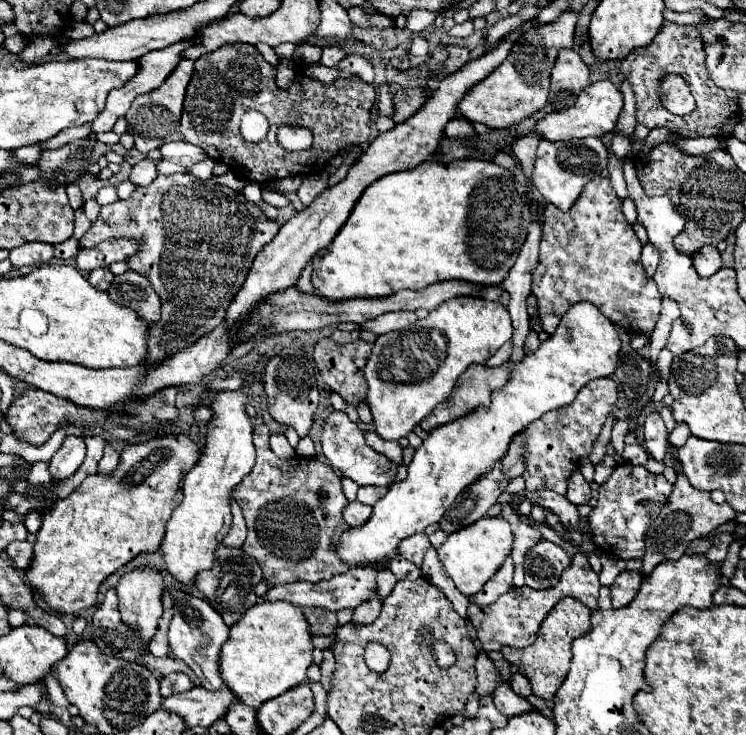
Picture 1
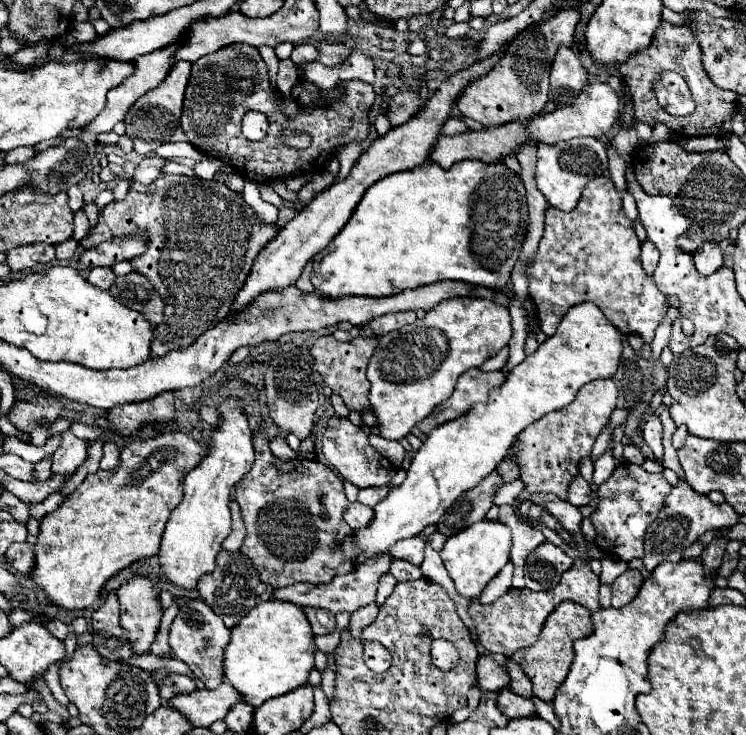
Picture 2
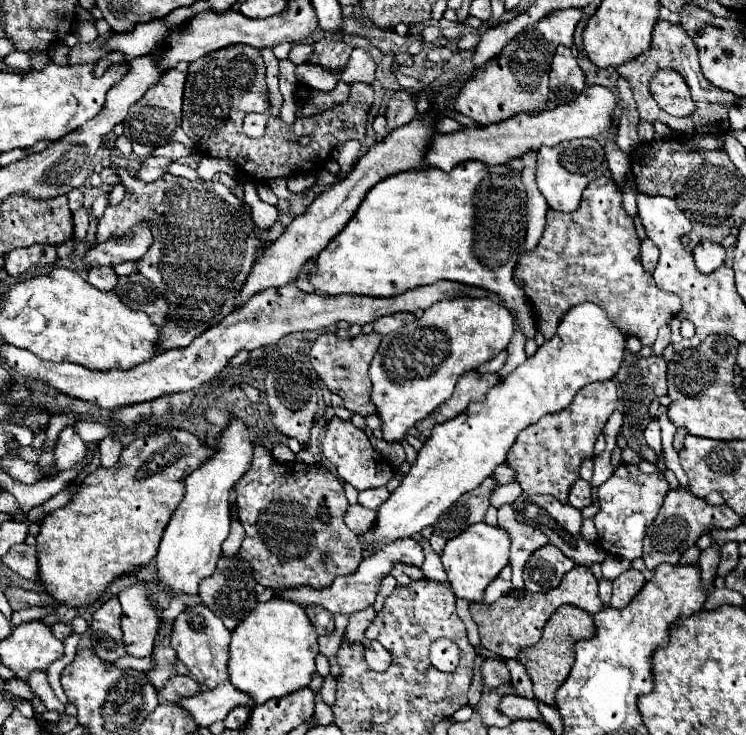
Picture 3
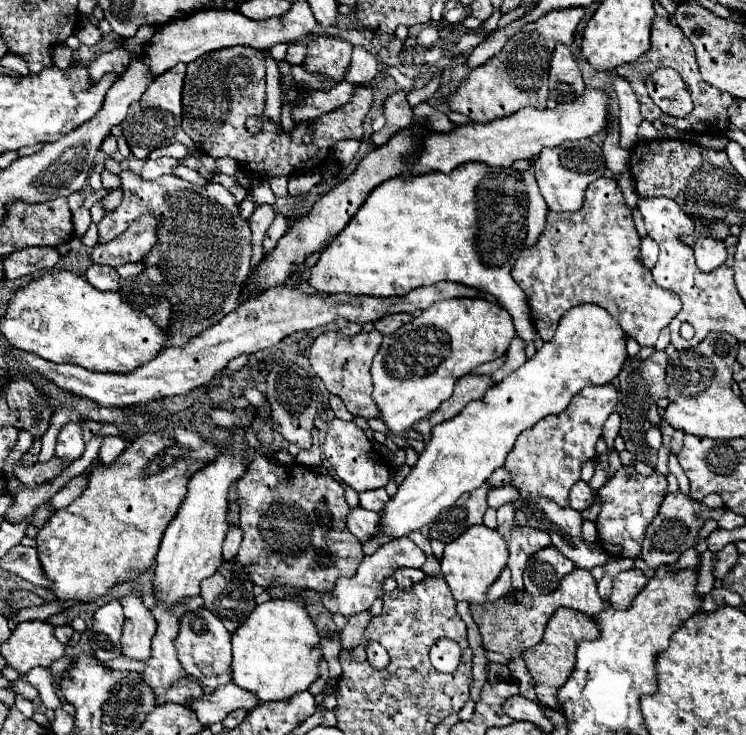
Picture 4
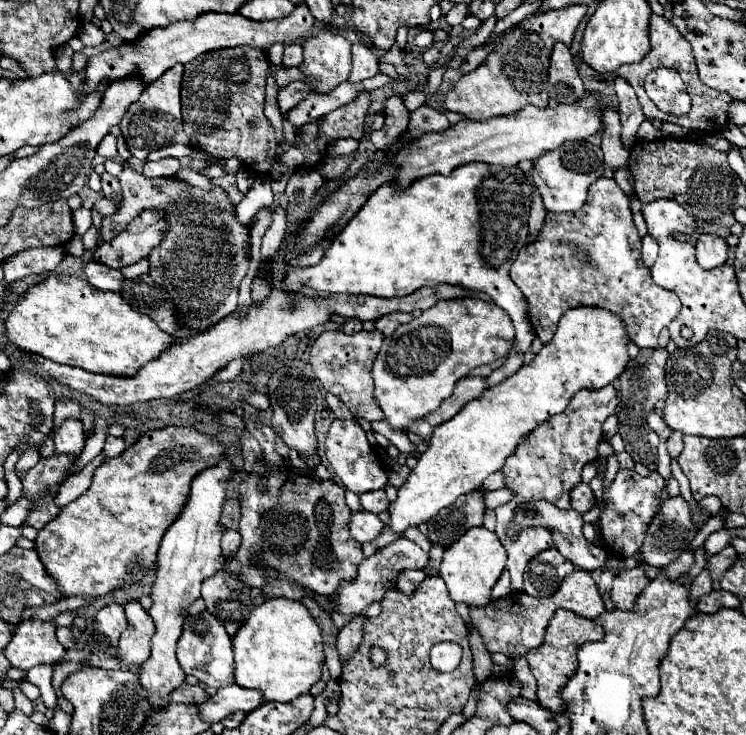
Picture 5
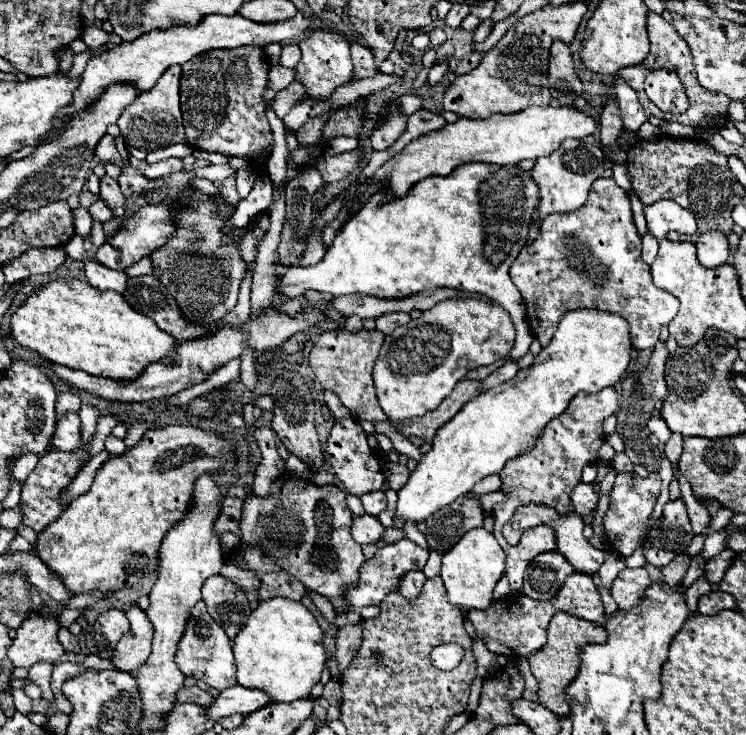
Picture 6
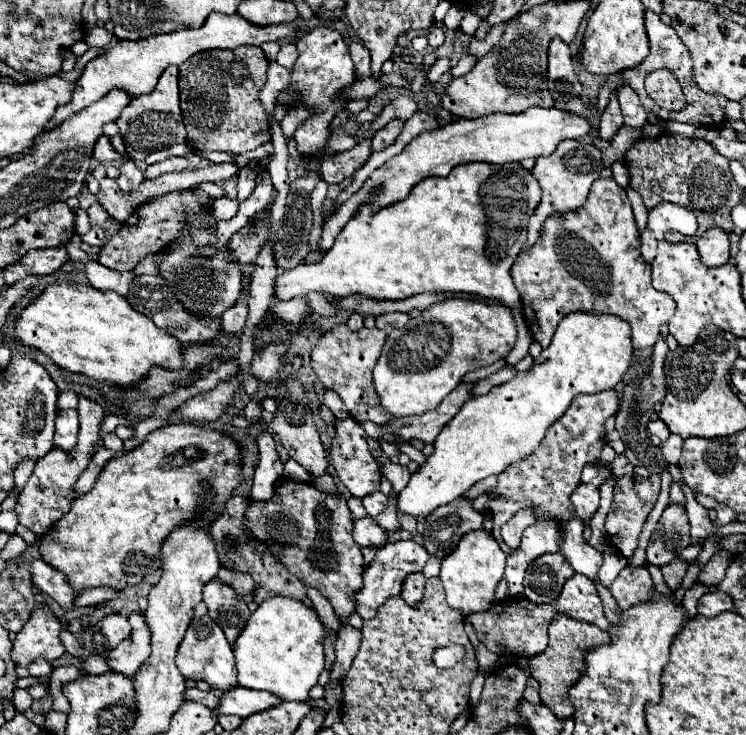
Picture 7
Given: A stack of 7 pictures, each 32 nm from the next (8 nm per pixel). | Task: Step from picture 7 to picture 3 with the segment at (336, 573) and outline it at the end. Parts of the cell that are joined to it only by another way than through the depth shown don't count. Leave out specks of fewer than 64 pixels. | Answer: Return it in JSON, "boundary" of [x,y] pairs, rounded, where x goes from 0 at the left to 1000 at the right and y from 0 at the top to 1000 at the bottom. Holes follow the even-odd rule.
{"boundary":[[[354,604],[340,607],[340,626],[335,639],[316,659],[319,672],[319,702],[330,721],[330,732],[322,743],[319,756],[330,762],[340,778],[340,786],[354,800],[397,800],[418,797],[424,803],[440,800],[450,784],[477,778],[485,762],[485,746],[480,729],[464,718],[461,697],[466,694],[466,680],[461,675],[458,656],[448,650],[434,634],[391,629],[378,631],[365,623]]]}

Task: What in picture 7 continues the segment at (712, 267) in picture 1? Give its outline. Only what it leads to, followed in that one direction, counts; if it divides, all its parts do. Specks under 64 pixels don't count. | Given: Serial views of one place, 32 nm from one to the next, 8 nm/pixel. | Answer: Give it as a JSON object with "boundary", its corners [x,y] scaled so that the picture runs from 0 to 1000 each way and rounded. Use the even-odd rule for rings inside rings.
{"boundary":[[[949,310],[933,329],[946,362],[968,362],[979,351],[979,327],[968,310]]]}

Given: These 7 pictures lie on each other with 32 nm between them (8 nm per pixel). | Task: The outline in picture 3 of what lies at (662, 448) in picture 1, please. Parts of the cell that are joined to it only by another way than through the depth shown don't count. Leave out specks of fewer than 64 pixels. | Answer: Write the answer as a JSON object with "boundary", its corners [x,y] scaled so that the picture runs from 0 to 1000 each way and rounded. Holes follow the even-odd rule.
{"boundary":[[[871,571],[869,582],[863,585],[863,596],[866,596],[869,607],[871,607],[879,618],[887,615],[887,604],[885,604],[885,577],[882,577],[882,571]]]}

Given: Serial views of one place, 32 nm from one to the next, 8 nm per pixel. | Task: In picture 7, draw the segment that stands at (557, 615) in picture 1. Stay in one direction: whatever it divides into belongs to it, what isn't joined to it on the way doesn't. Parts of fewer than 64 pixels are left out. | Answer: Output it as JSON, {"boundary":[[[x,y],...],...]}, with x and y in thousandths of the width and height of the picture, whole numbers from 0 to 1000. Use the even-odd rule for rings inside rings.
{"boundary":[[[748,835],[740,849],[737,849],[737,876],[727,890],[718,890],[708,898],[710,914],[713,920],[721,925],[724,931],[724,950],[727,955],[751,977],[767,977],[767,958],[761,955],[761,936],[767,936],[767,931],[772,931],[772,922],[777,920],[777,914],[783,914],[783,887],[788,887],[788,882],[799,882],[804,876],[818,876],[818,865],[815,860],[804,857],[796,849],[786,849],[777,844],[767,844],[759,835]]]}

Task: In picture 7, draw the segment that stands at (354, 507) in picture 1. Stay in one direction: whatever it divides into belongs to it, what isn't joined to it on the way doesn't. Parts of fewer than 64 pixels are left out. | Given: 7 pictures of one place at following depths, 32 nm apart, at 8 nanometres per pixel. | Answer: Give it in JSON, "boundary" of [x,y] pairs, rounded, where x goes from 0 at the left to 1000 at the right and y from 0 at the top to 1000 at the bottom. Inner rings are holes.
{"boundary":[[[499,705],[475,707],[472,729],[475,729],[477,740],[501,743],[501,746],[512,746],[517,740],[517,732],[520,732],[520,727]]]}

